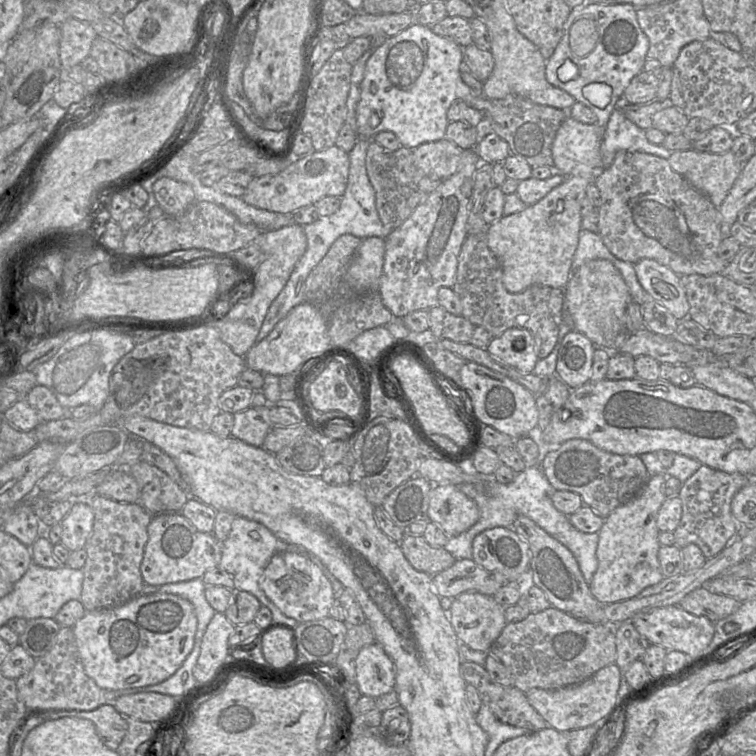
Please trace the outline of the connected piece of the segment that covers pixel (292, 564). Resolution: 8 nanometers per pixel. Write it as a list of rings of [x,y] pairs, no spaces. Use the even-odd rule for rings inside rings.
[[[281,552],[272,556],[261,577],[261,589],[286,616],[298,623],[329,616],[335,599],[330,581],[312,561],[293,552]]]

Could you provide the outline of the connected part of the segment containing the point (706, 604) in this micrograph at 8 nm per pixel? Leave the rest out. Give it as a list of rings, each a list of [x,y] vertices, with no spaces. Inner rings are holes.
[[[703,587],[688,593],[678,604],[686,612],[707,617],[713,623],[733,614],[741,605],[733,597],[712,593]]]

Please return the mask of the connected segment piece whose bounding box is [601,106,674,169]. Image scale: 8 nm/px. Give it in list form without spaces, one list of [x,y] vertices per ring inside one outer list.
[[[620,106],[615,108],[604,128],[604,137],[601,144],[603,168],[613,163],[619,151],[642,152],[668,160],[671,153],[662,144],[657,145],[648,141],[646,130],[638,127],[624,115]]]

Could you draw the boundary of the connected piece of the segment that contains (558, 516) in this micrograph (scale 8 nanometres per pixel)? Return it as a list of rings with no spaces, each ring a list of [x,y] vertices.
[[[540,465],[527,466],[522,472],[515,473],[509,484],[501,484],[490,478],[485,490],[478,490],[473,484],[463,483],[457,486],[466,496],[472,499],[479,509],[478,521],[465,532],[450,537],[444,546],[455,559],[473,559],[472,542],[481,532],[495,527],[512,527],[518,516],[525,516],[534,521],[550,536],[563,544],[575,557],[584,580],[589,585],[598,568],[596,550],[599,542],[598,533],[584,533],[577,530],[569,517],[559,512],[552,502],[554,488],[545,477]]]

